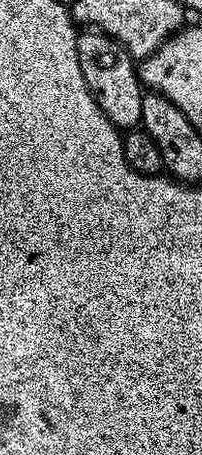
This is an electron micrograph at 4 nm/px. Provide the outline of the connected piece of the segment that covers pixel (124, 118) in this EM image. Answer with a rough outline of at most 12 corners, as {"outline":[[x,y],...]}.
{"outline":[[98,31],[75,39],[97,107],[126,131],[141,122],[136,58]]}

